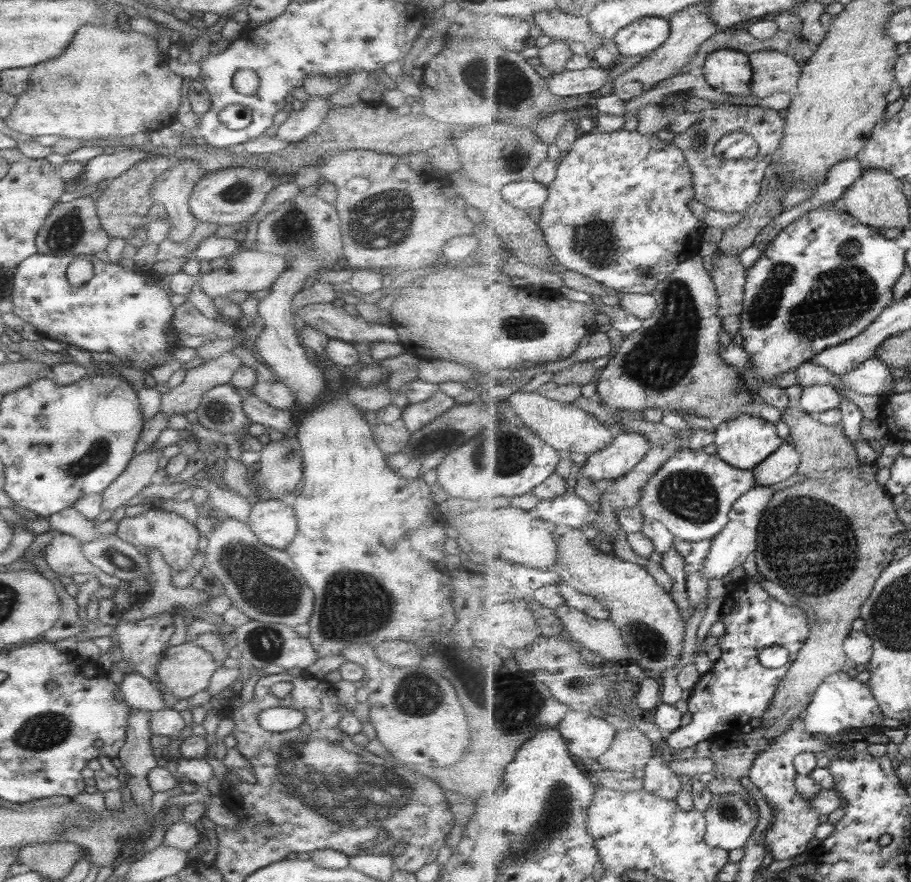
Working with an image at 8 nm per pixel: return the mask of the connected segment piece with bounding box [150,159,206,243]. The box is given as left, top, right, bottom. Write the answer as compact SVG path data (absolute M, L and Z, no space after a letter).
M191 159L173 161L167 171L159 175L150 186L152 204L161 204L165 217L172 224L166 238L183 243L197 222L188 209L190 192L206 172Z

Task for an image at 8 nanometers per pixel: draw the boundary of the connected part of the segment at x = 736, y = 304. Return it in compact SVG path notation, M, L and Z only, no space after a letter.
M720 252L713 262L710 271L719 293L720 315L723 319L723 329L728 336L742 332L742 312L746 295L745 285L748 270L745 269L740 257L731 257Z

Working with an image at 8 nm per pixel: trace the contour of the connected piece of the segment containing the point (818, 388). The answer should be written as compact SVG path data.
M825 385L806 386L800 394L799 408L805 412L820 413L840 408L842 394L834 387Z

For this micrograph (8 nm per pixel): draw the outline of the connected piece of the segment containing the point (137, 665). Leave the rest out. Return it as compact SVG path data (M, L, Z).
M159 612L147 618L134 621L122 621L119 619L114 626L115 640L123 652L123 659L133 670L133 673L140 674L146 678L151 684L153 682L156 666L161 660L162 654L166 649L167 640L173 634L173 621L171 620L172 612Z

